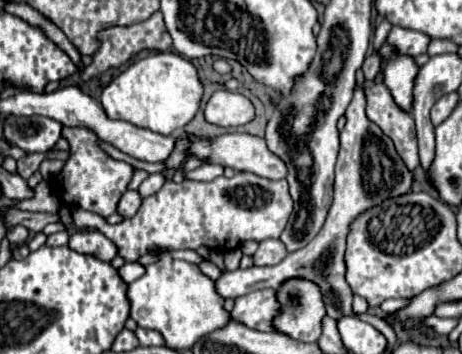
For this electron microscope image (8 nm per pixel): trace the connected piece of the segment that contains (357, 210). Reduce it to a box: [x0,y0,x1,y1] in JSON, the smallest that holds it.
[215,69,413,321]

